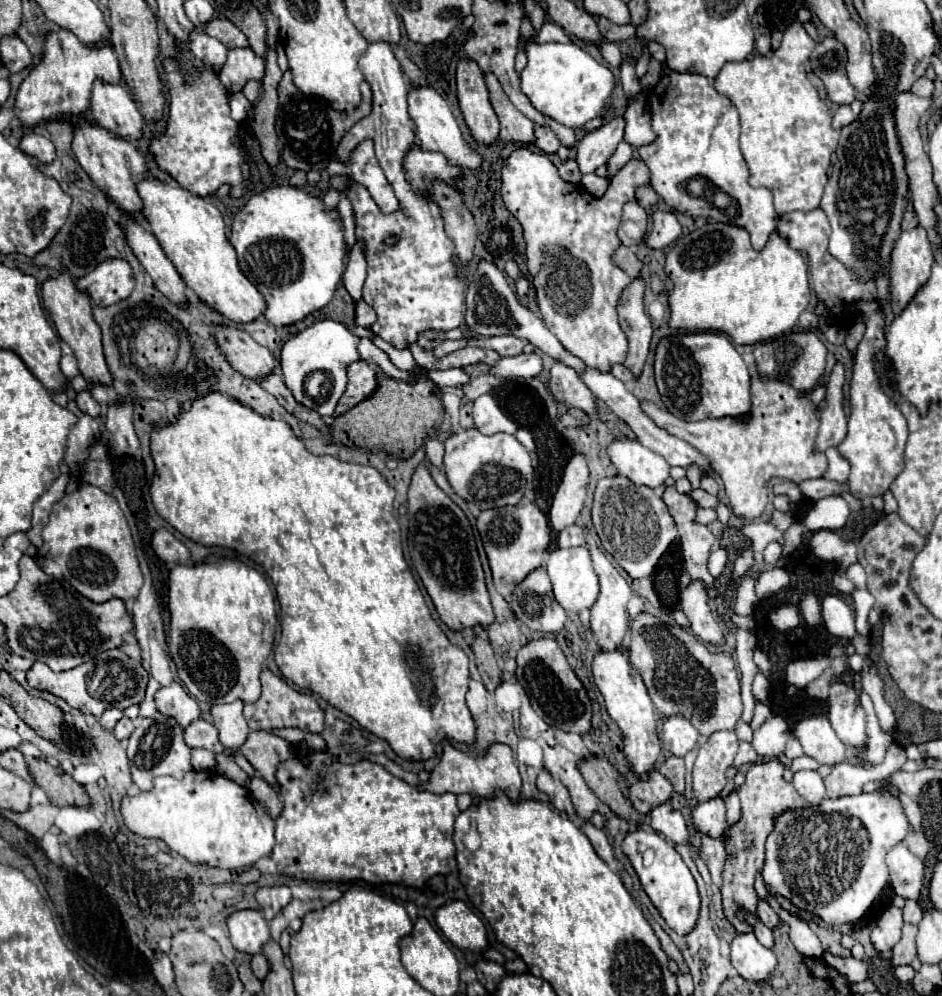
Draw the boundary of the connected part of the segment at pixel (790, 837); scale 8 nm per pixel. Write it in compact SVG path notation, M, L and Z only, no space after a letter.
M863 792L825 800L821 808L785 812L785 816L777 818L777 828L767 838L765 884L775 894L789 898L797 908L819 916L831 926L857 922L889 880L885 854L899 844L907 832L909 820L899 798L887 792Z

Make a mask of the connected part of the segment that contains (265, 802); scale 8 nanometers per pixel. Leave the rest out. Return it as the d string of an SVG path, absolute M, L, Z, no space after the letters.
M251 776L251 784L249 784L249 790L253 792L253 796L257 798L257 802L267 808L267 812L277 818L281 814L281 800L279 800L279 794L277 790L265 782L261 776Z

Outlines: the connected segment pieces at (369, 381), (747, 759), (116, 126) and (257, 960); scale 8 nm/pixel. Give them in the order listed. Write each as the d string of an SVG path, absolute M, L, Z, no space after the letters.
M365 360L351 364L349 366L349 384L347 384L345 394L337 402L335 416L343 414L349 408L353 408L355 404L359 404L361 400L365 400L365 396L371 396L375 388L377 388L377 368L367 364Z
M741 742L739 744L739 752L737 752L737 756L735 756L735 766L741 766L741 764L757 764L759 762L759 756L757 756L757 752L753 750L753 746L751 744L747 744L747 742Z
M97 80L91 110L95 122L119 138L139 140L143 136L143 116L137 112L125 86L101 84L101 80Z
M255 954L255 956L251 958L251 968L253 968L255 976L263 980L263 978L265 978L265 972L269 972L269 962L265 960L263 954Z

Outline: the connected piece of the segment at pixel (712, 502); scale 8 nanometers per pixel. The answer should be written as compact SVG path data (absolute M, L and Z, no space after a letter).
M701 488L693 490L691 496L693 496L693 500L695 500L701 508L715 508L715 506L717 506L717 496L711 496L709 492L705 492L705 490L701 490Z

